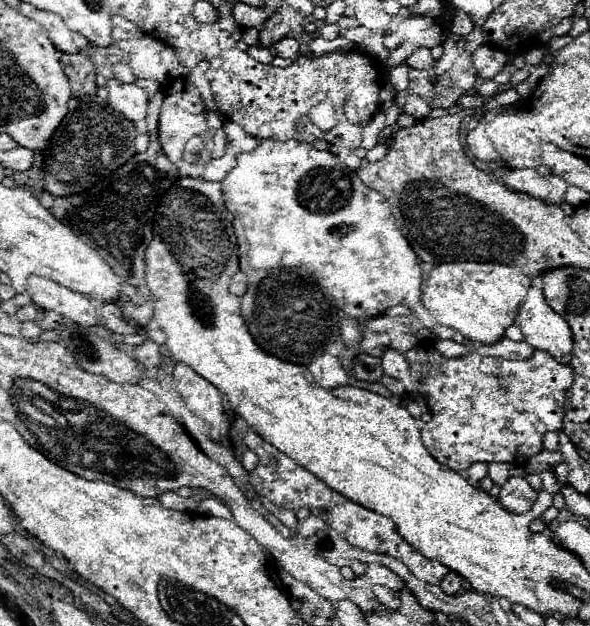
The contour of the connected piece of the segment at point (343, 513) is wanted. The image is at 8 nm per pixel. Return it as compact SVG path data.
M247 432L245 434L245 444L249 446L249 450L253 450L259 456L259 464L251 470L249 478L251 478L251 486L255 488L255 492L259 496L265 496L269 500L273 500L277 506L283 506L287 510L299 510L299 508L307 508L313 514L321 516L327 526L335 528L339 534L343 534L353 546L369 550L369 552L381 552L381 554L389 554L397 560L401 560L403 564L407 564L407 568L419 578L425 580L429 584L439 585L443 576L449 574L449 568L425 558L421 552L417 552L411 544L407 544L403 540L403 536L395 530L393 522L373 510L367 510L347 498L343 498L341 494L337 494L335 490L331 490L323 480L319 480L315 474L311 474L309 470L305 470L303 466L299 466L297 462L293 462L287 454L283 454L279 448L275 448L271 442L267 442L265 438L261 438L259 434Z

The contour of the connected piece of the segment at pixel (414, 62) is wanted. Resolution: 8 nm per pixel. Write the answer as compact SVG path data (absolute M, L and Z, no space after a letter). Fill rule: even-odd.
M417 48L411 52L411 56L405 62L409 68L429 68L433 64L431 48Z

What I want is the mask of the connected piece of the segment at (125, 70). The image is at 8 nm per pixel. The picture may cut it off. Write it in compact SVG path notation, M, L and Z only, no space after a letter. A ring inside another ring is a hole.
M119 62L119 64L115 66L115 78L121 80L123 84L133 84L133 82L137 82L137 76L133 74L131 66L127 66L127 64L123 64L123 62Z

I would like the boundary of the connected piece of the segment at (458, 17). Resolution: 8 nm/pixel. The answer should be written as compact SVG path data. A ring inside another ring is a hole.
M457 12L455 14L455 18L453 18L453 26L451 26L451 30L453 30L453 34L457 34L457 36L467 36L469 32L473 32L473 22L471 22L471 18L465 14L465 12Z

